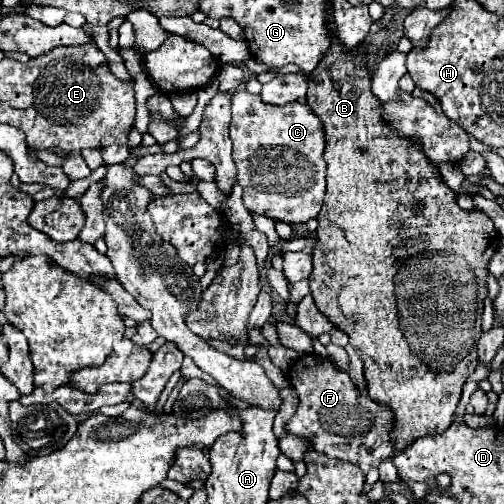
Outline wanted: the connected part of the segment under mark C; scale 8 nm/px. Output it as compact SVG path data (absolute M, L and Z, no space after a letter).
M246 90L232 96L232 122L230 122L232 158L238 168L238 184L244 188L244 206L252 214L260 214L286 224L302 224L316 218L322 208L322 198L326 192L326 164L322 160L324 152L324 128L310 106L300 102L290 102L284 108L270 106Z

